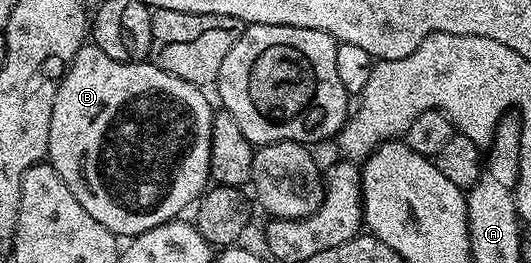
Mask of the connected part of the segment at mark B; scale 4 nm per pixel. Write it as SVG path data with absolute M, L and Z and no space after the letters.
M92 42L82 44L75 54L75 58L69 63L55 94L55 106L51 110L51 134L49 135L48 163L67 182L71 194L79 198L79 206L95 218L107 230L111 230L118 238L134 238L153 227L167 223L169 220L176 220L182 215L184 208L194 203L206 191L210 183L209 163L211 162L211 126L213 125L214 105L209 105L209 100L204 96L202 89L195 84L189 84L183 78L175 78L163 70L159 70L152 62L138 62L128 64L119 62L115 58L107 58L103 50L99 50Z

